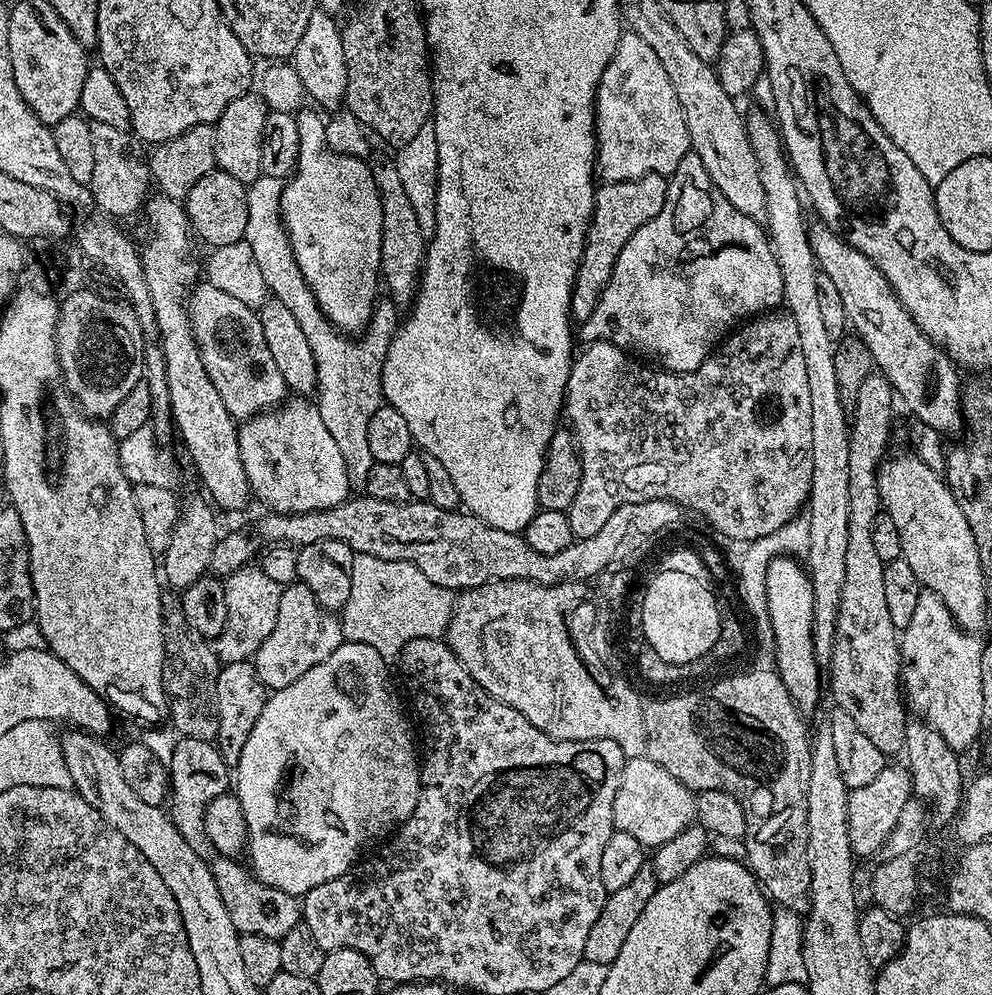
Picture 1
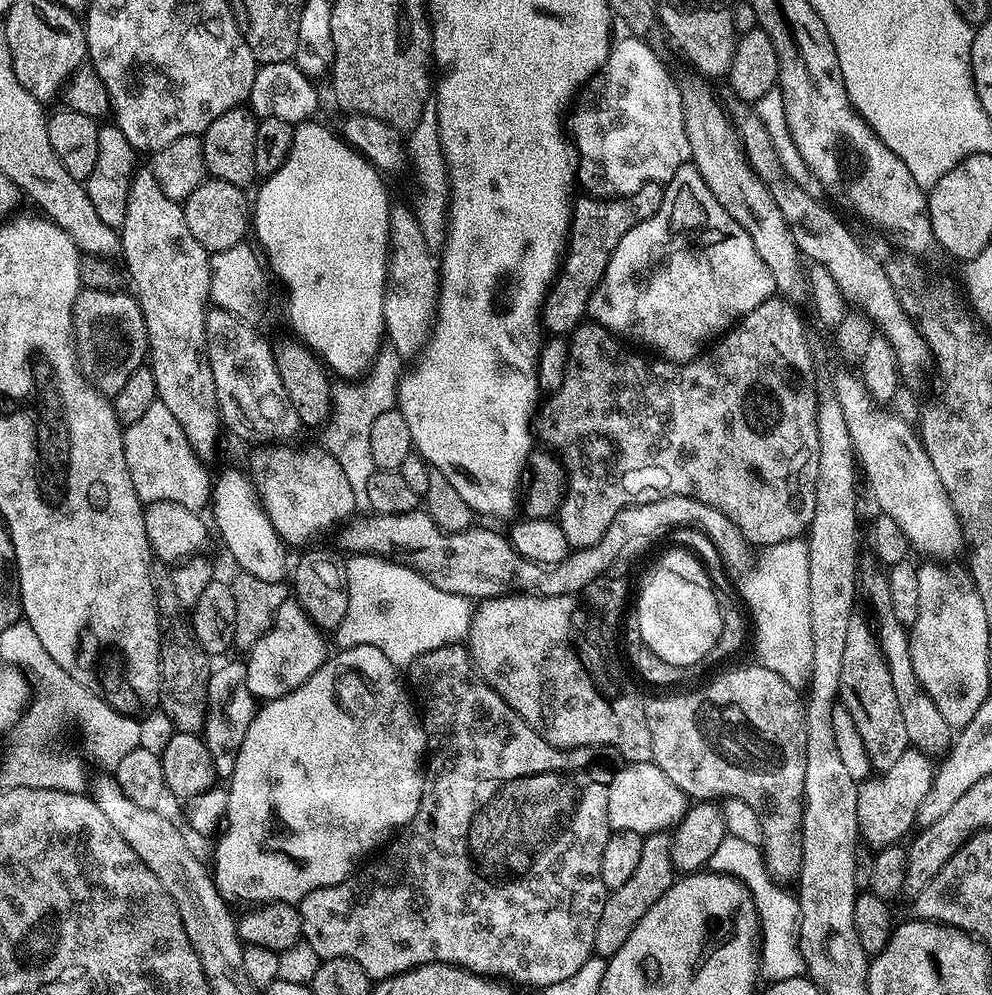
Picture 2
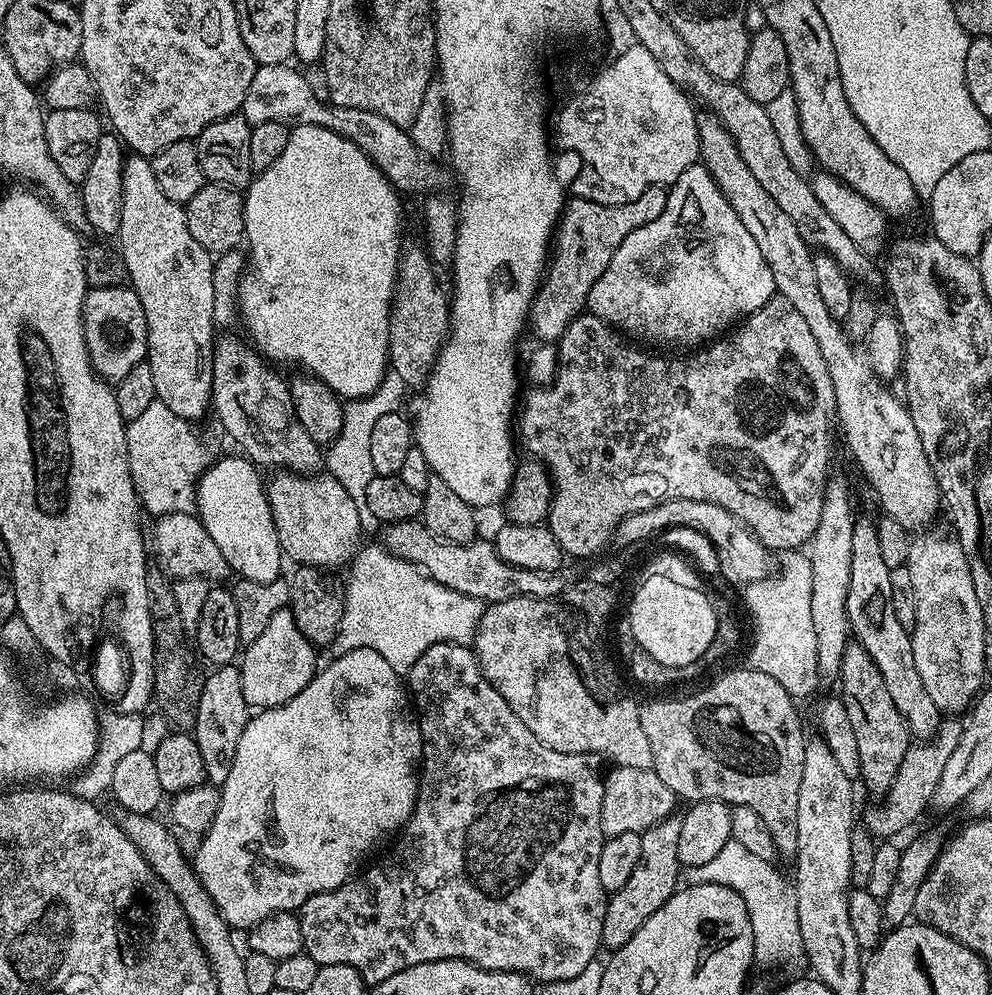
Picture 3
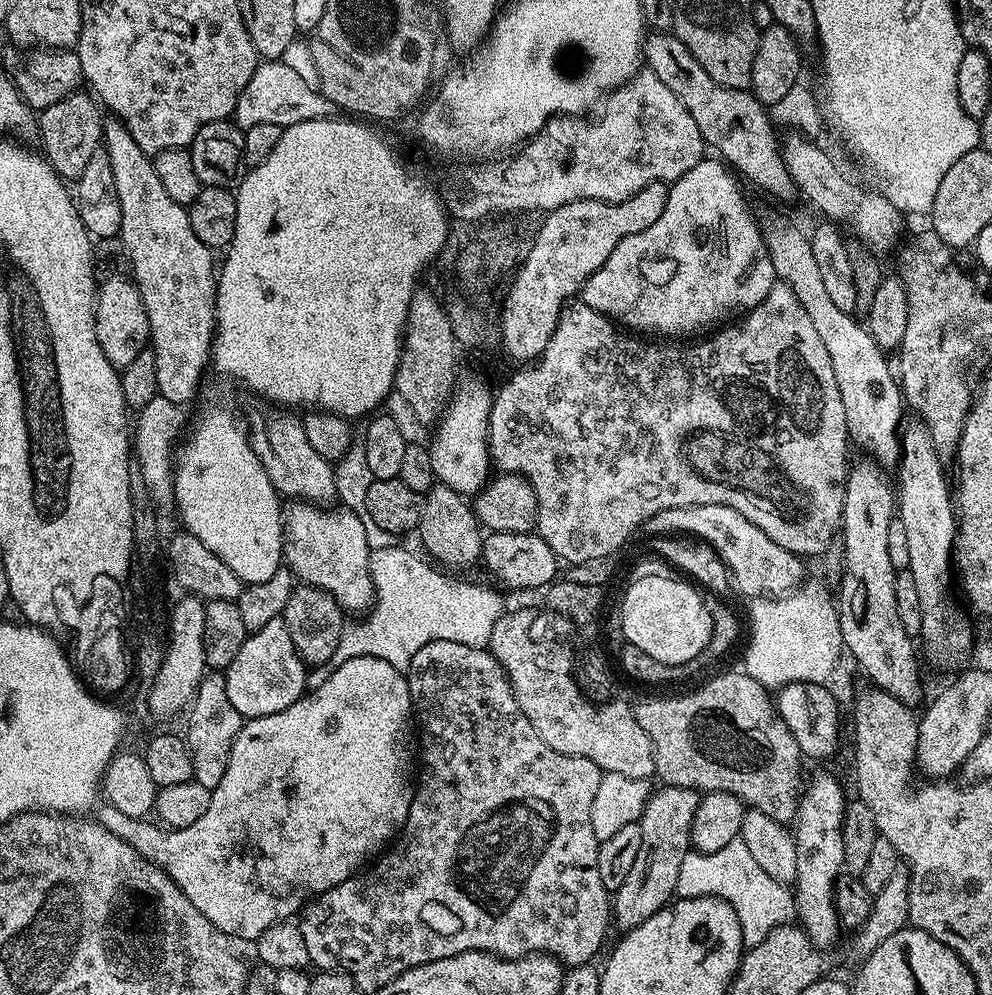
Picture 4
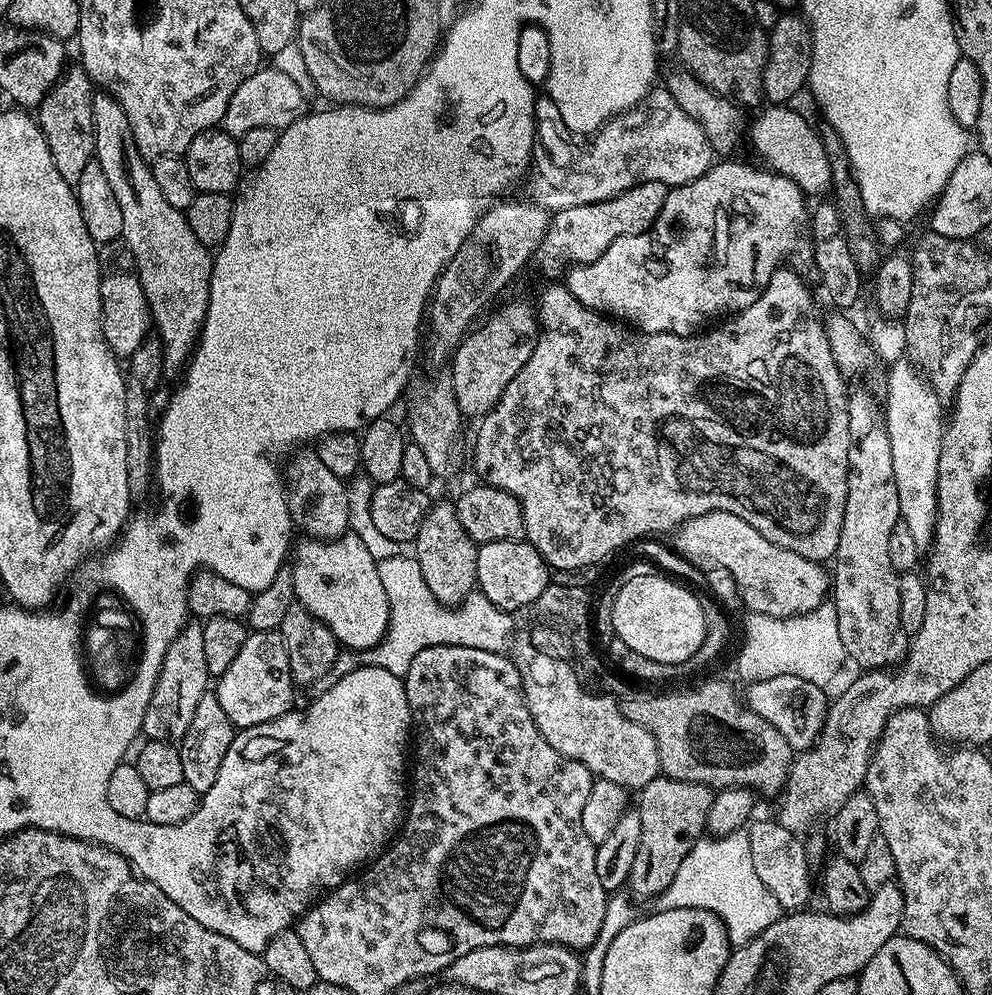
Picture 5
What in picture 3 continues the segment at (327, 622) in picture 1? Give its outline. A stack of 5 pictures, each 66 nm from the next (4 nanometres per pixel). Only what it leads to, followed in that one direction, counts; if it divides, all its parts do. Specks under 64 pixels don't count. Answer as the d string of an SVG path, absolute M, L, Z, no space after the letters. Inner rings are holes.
M291 607L278 610L278 614L270 618L266 630L262 630L262 634L258 634L258 638L254 638L254 642L243 649L238 664L242 694L249 709L277 708L290 702L290 698L302 691L316 675L316 652L317 649L308 641L308 635L298 626Z

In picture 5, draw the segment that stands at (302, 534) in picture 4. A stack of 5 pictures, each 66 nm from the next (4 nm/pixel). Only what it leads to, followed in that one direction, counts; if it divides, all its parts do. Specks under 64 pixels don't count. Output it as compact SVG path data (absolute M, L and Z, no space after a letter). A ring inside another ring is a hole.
M353 534L337 540L301 541L290 556L295 603L321 620L345 649L363 650L379 644L388 629L389 606L382 578L378 578L378 561L366 550L365 543Z

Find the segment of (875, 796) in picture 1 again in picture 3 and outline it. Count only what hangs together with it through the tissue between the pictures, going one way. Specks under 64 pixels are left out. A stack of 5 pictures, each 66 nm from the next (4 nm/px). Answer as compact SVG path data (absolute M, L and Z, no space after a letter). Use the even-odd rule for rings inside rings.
M948 718L926 746L909 746L902 758L902 766L892 779L892 787L888 789L881 804L876 804L868 813L863 813L862 824L877 838L896 838L903 828L908 828L932 803L932 795L938 786L938 778L942 778L942 770L946 770L946 762L950 754L954 754L954 746L958 746L962 731L959 719Z

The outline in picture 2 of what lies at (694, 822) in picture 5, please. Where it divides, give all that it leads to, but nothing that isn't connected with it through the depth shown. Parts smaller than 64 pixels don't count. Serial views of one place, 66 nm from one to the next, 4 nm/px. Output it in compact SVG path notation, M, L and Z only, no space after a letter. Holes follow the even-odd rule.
M655 832L650 836L644 837L642 855L638 857L638 866L634 874L630 874L630 879L622 886L611 889L606 898L606 906L602 906L602 918L598 918L598 926L594 930L593 953L597 957L607 958L618 954L622 950L626 938L630 938L630 933L634 931L634 926L642 922L642 914L670 890L674 879L674 869L670 858L671 835Z

